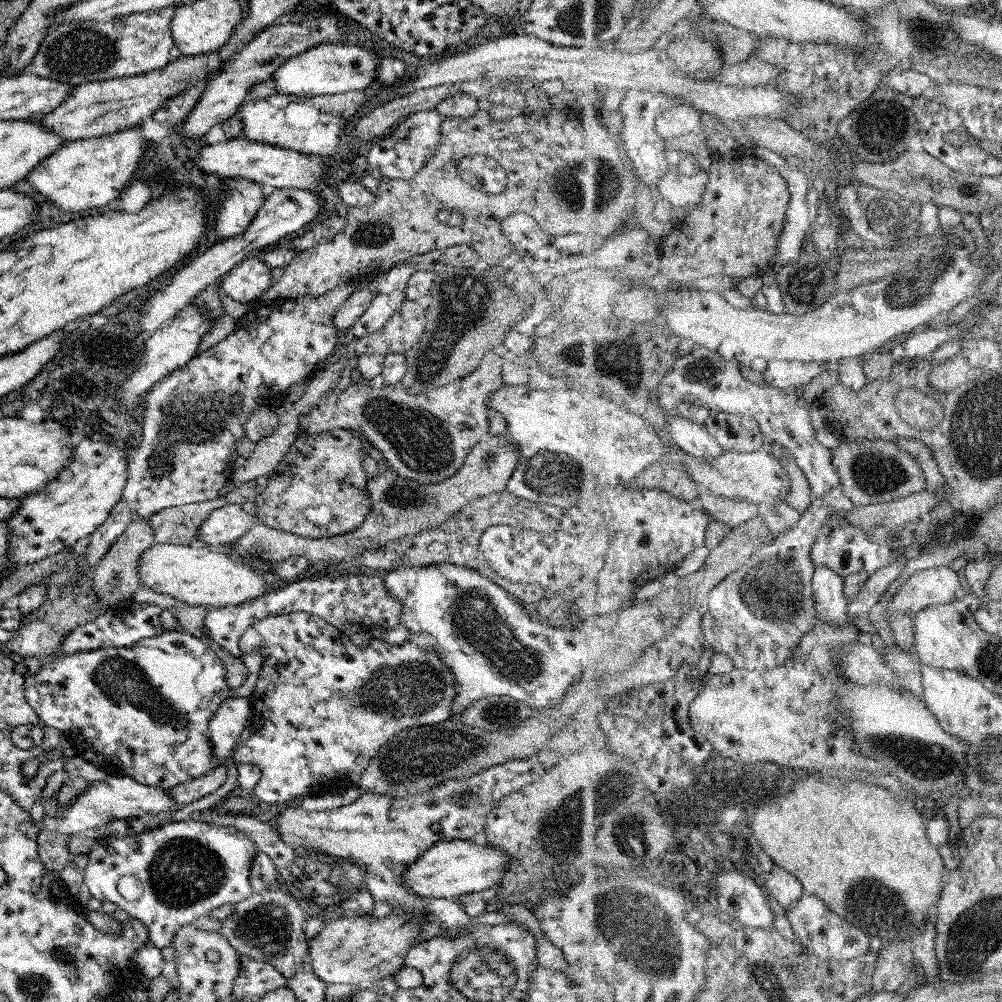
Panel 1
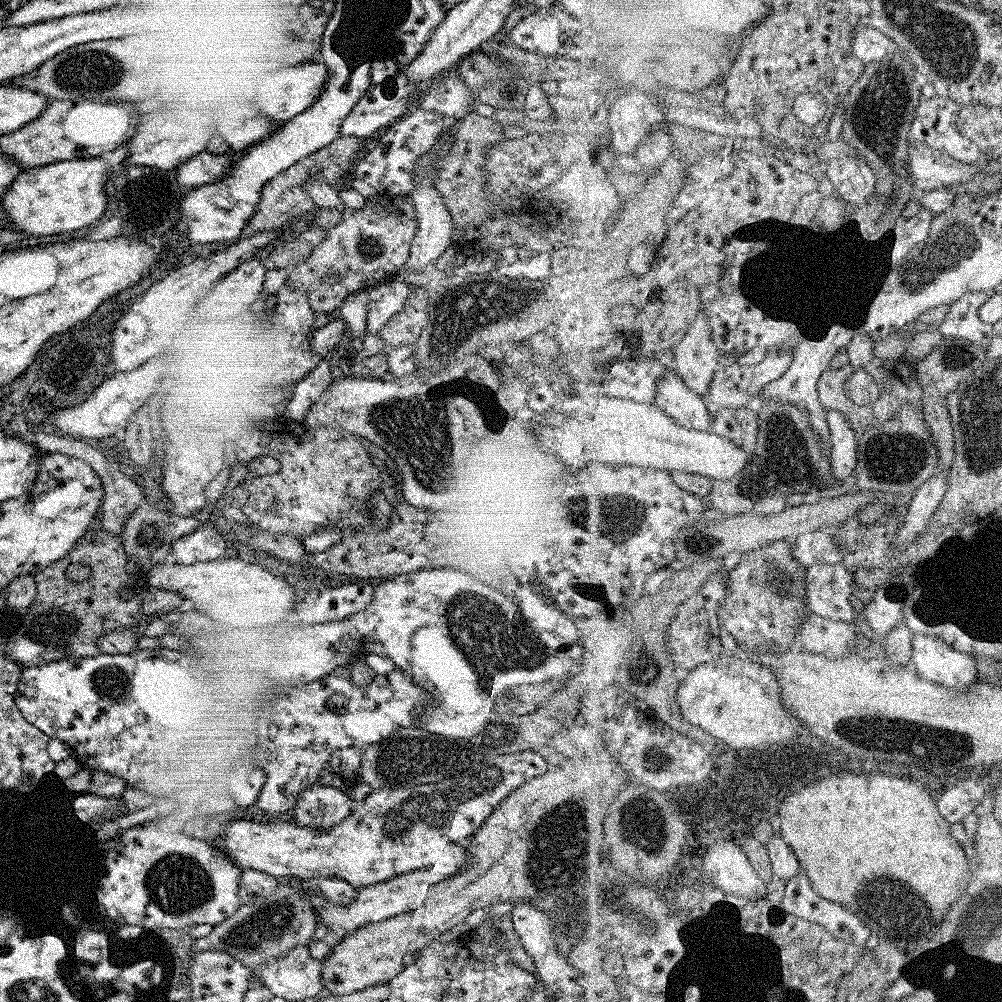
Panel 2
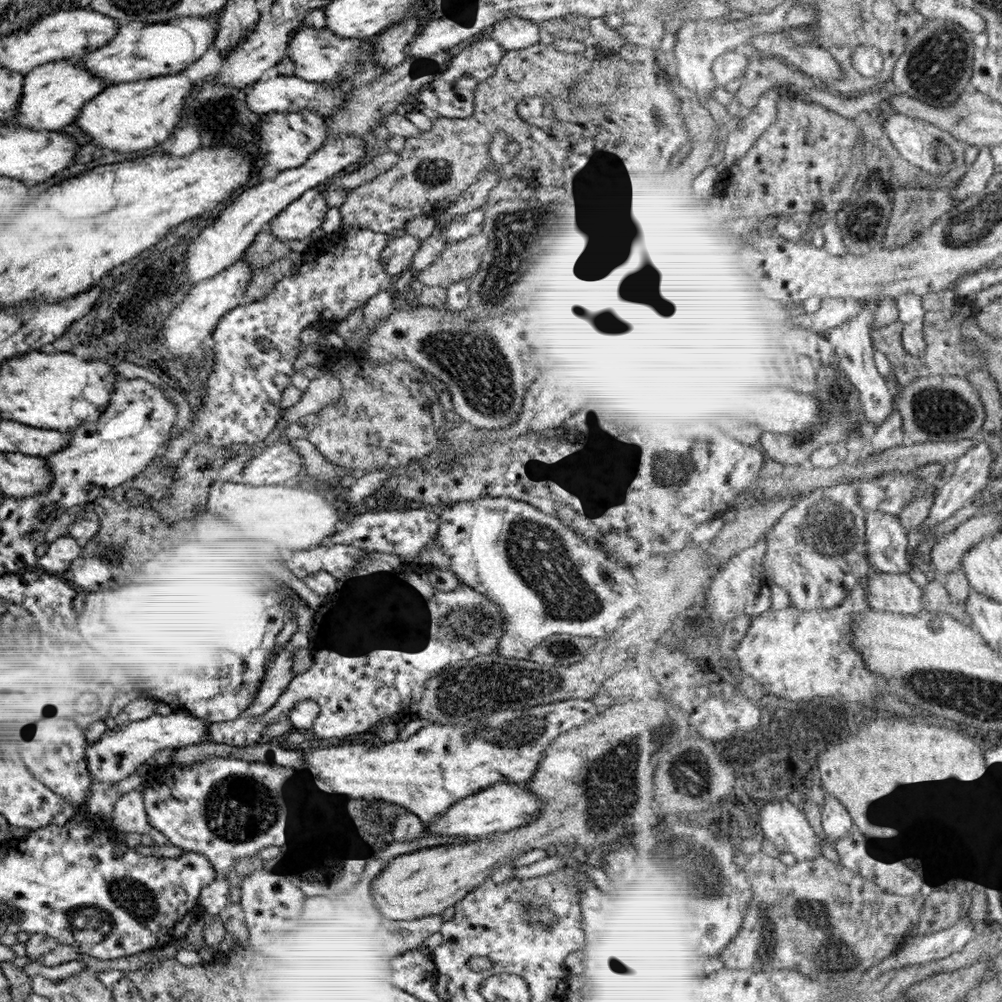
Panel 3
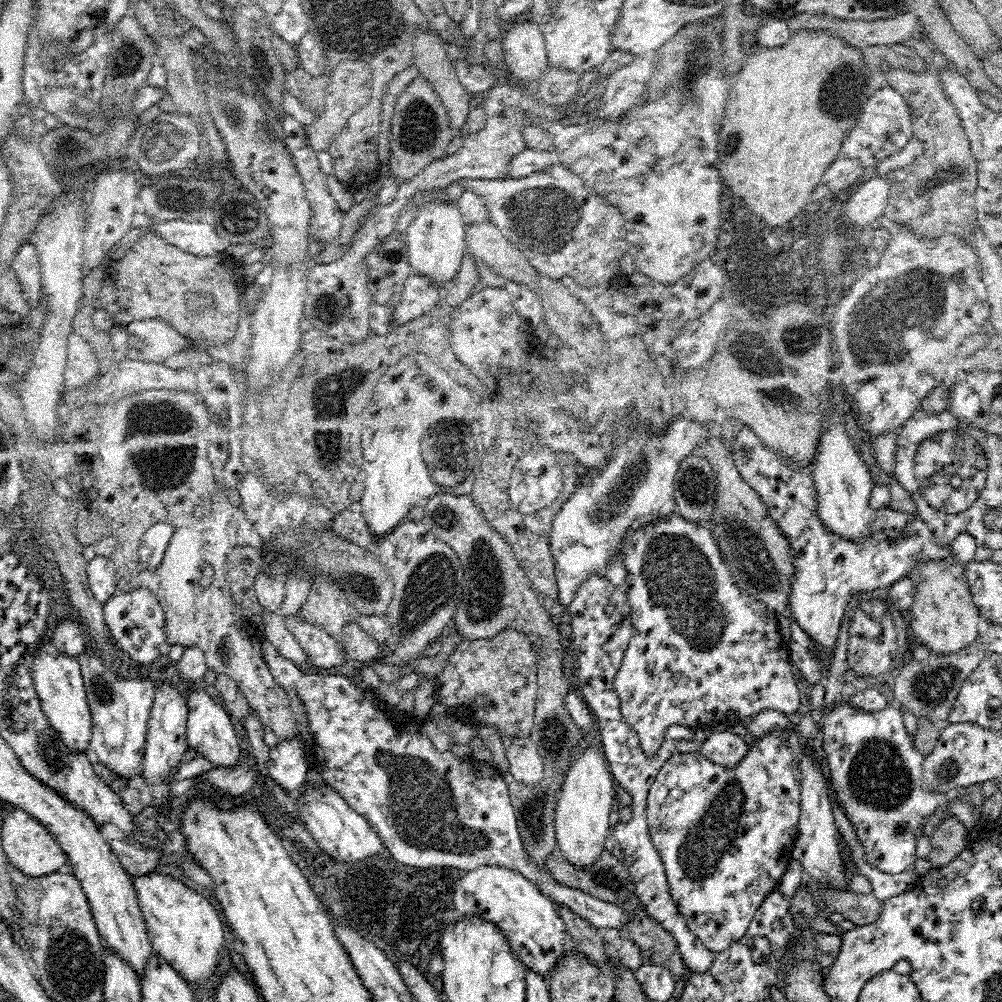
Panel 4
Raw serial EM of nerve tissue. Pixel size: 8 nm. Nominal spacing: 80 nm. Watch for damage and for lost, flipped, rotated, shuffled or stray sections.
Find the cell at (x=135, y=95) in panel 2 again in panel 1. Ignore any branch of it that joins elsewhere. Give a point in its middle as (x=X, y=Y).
(x=77, y=52)

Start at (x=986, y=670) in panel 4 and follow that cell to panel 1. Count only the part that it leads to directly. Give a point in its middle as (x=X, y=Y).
(x=255, y=978)

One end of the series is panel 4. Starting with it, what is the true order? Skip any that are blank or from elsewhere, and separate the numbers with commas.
4, 1, 3, 2

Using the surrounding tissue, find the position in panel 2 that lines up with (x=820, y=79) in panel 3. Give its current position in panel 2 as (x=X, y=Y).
(x=766, y=128)

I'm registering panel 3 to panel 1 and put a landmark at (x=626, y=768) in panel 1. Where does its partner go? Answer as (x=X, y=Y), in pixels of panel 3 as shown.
(x=682, y=706)

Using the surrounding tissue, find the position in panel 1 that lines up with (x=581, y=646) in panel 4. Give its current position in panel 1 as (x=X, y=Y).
(x=343, y=587)

